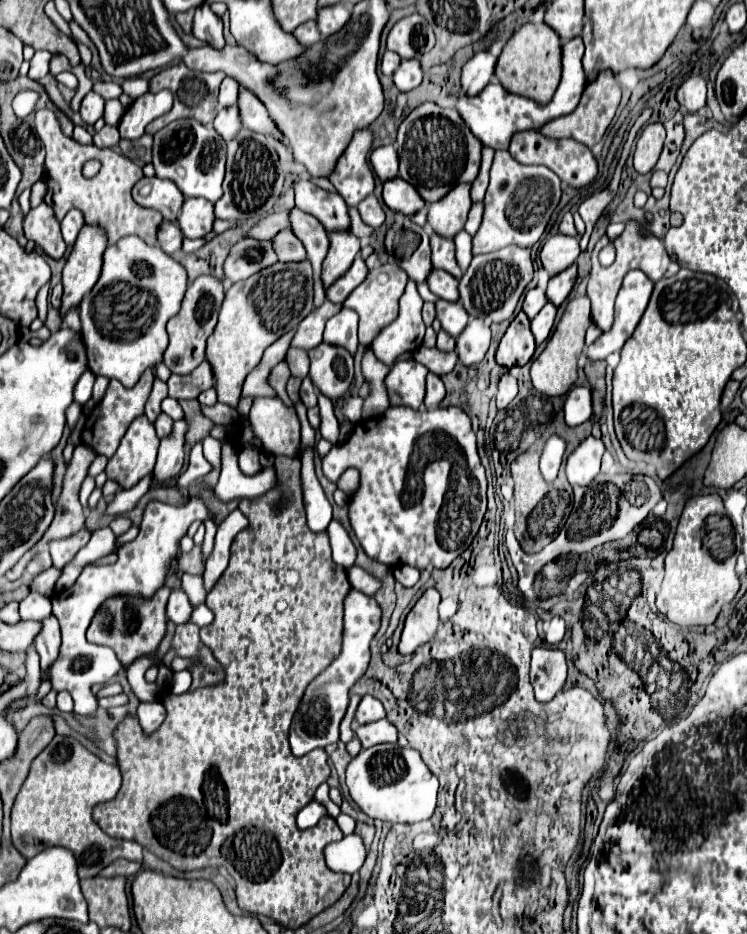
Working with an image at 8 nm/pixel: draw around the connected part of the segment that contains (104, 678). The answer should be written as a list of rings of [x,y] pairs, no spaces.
[[[198,492],[190,494],[190,500],[186,506],[172,506],[166,502],[152,500],[144,508],[144,518],[140,524],[138,538],[124,544],[122,550],[118,550],[118,560],[114,564],[84,568],[84,572],[78,576],[74,586],[70,586],[64,592],[56,592],[52,596],[52,614],[60,622],[62,646],[60,646],[58,658],[50,664],[46,672],[40,674],[40,680],[48,680],[52,684],[52,690],[56,692],[60,690],[70,692],[74,698],[74,712],[78,716],[90,716],[92,711],[98,708],[92,686],[106,684],[122,668],[112,648],[96,646],[86,640],[86,628],[92,616],[96,614],[96,608],[102,604],[102,600],[116,594],[130,594],[130,596],[144,596],[144,598],[152,596],[160,586],[164,586],[168,566],[176,558],[180,538],[186,534],[192,520],[196,518],[214,520],[214,516],[216,514],[208,508],[204,498],[198,496]]]

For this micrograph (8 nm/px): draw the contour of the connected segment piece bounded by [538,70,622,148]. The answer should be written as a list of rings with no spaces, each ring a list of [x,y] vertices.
[[[602,70],[596,80],[588,82],[584,92],[582,92],[582,100],[578,104],[578,108],[566,116],[560,116],[556,120],[550,120],[546,122],[542,128],[538,128],[538,132],[546,138],[552,138],[552,140],[562,140],[562,138],[574,138],[578,140],[580,144],[592,148],[606,132],[606,128],[610,126],[614,114],[616,114],[616,108],[620,104],[620,98],[622,98],[622,92],[620,92],[620,86],[618,86],[618,80],[614,76],[612,70]]]

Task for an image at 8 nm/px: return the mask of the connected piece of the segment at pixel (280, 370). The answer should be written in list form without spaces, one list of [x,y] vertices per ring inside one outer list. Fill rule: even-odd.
[[[285,360],[277,364],[268,379],[268,382],[274,390],[276,390],[276,393],[280,398],[282,398],[282,401],[288,406],[293,406],[292,401],[288,397],[287,391],[286,391],[286,384],[288,379],[291,377],[291,372],[289,370],[288,364]]]

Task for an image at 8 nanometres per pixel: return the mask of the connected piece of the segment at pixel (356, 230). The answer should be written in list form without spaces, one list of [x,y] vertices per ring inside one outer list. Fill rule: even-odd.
[[[356,207],[349,208],[349,216],[351,218],[351,232],[361,240],[369,238],[373,229],[364,224]]]

